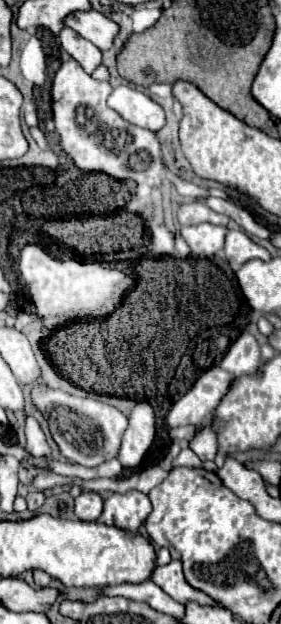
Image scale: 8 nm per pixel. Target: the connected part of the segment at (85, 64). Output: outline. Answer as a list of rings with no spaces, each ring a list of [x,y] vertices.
[[[62,28],[60,34],[58,34],[58,40],[60,40],[62,48],[64,48],[88,74],[92,74],[92,72],[100,66],[102,52],[100,52],[92,42],[88,42],[88,40],[82,38],[80,34],[76,34],[74,30]]]

